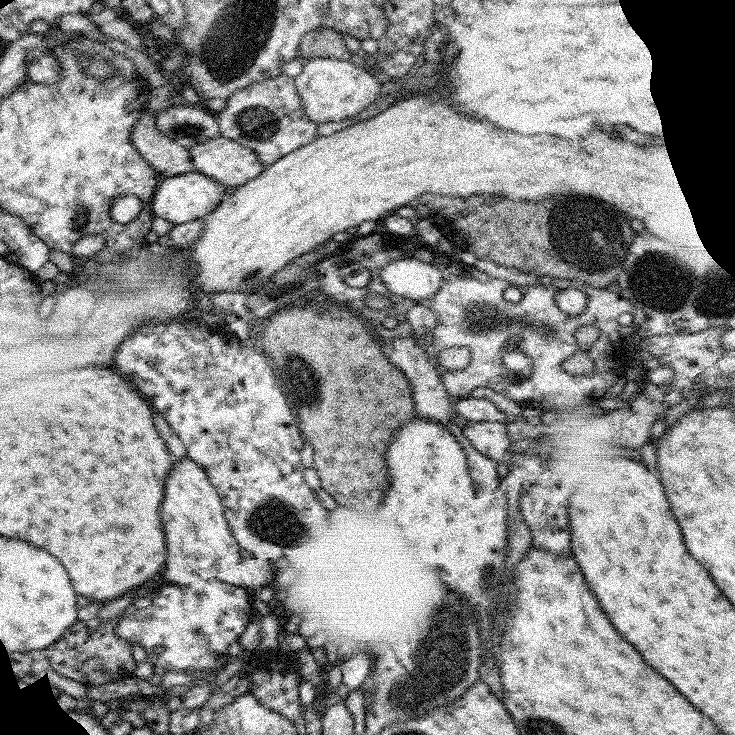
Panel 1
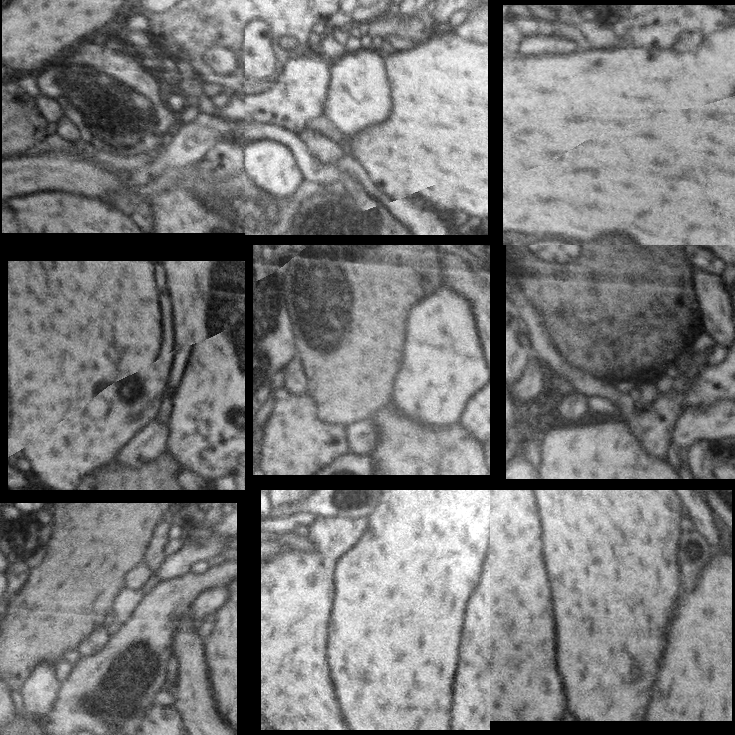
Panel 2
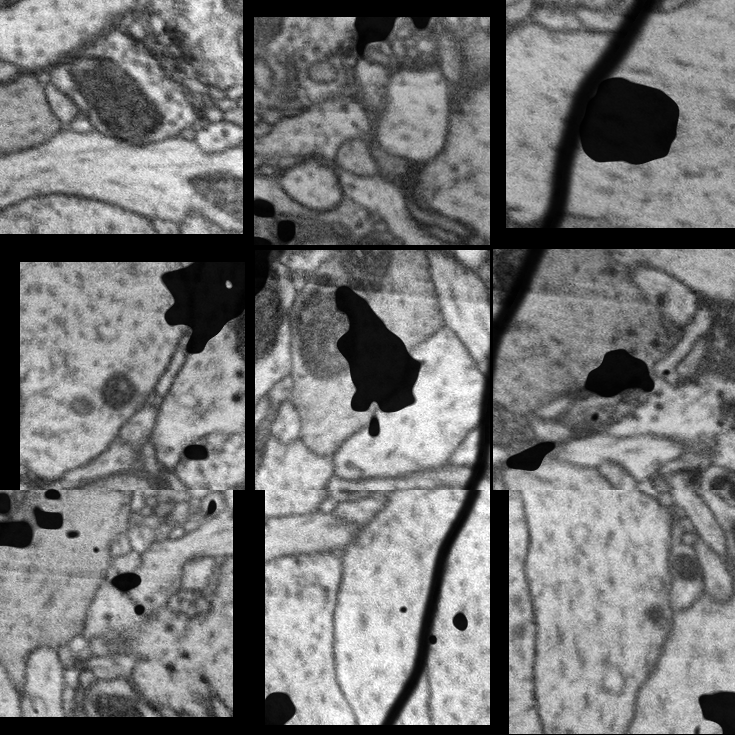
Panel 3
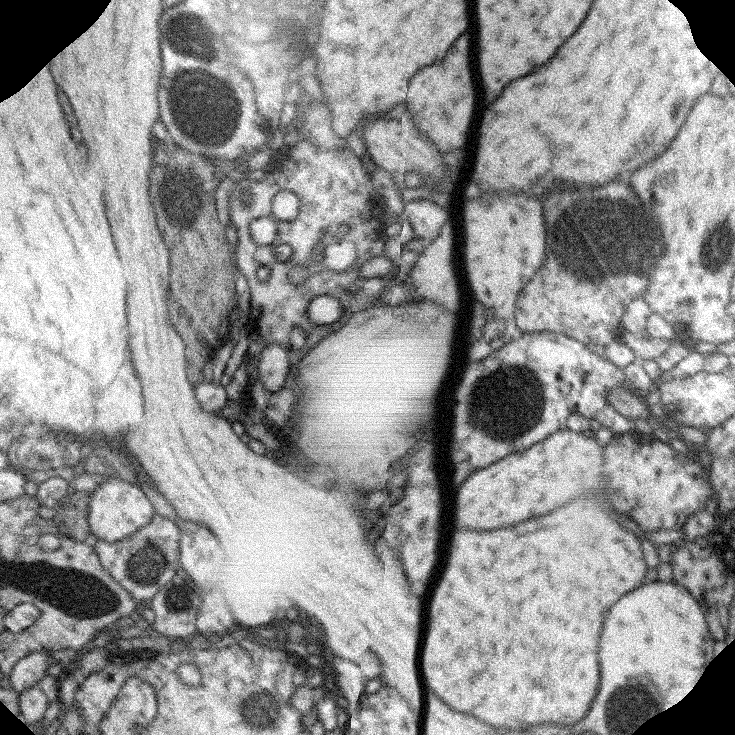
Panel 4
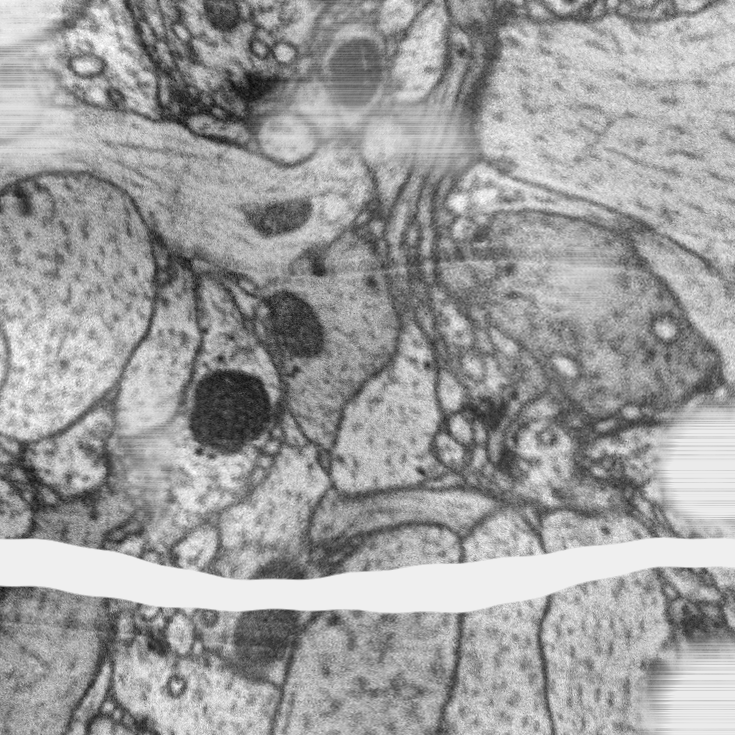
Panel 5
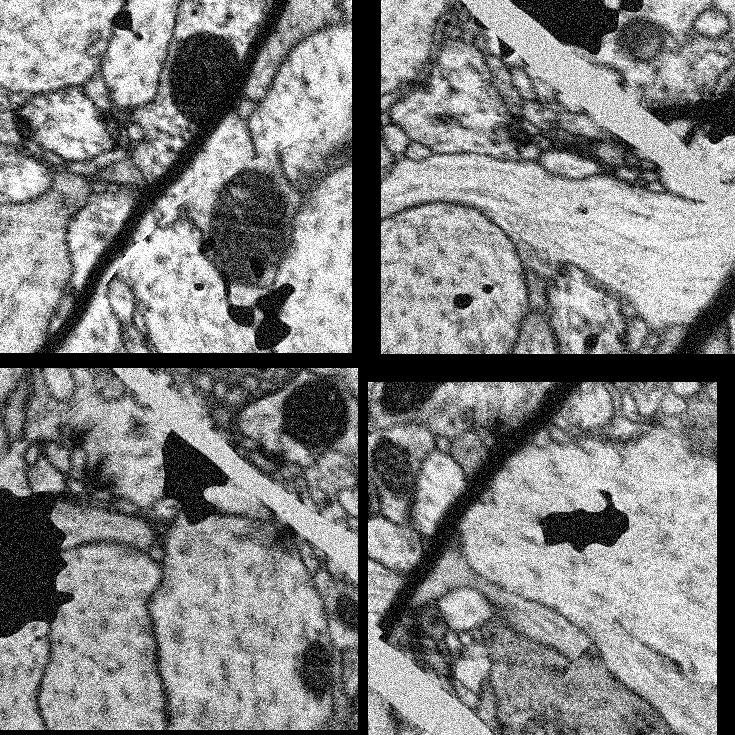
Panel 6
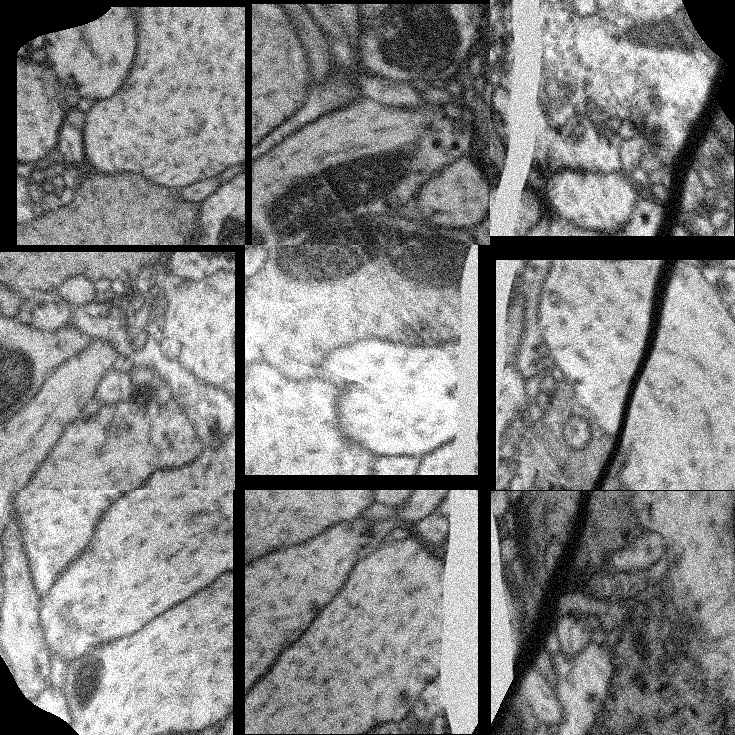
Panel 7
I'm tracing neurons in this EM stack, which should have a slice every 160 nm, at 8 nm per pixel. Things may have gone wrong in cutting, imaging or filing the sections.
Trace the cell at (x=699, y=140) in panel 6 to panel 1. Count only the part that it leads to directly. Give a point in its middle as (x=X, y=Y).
(x=185, y=198)

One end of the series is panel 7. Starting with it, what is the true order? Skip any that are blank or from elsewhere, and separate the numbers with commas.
7, 2, 3, 5, 6, 4, 1

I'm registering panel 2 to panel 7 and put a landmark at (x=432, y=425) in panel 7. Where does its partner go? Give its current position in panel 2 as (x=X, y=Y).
(x=468, y=342)

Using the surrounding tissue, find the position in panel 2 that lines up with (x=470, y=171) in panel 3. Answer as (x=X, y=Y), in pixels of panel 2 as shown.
(x=419, y=151)

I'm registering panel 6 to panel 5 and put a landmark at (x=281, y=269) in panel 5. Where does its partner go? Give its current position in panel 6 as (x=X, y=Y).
(x=677, y=312)

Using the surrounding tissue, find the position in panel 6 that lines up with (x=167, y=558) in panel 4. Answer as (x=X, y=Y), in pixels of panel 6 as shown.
(x=387, y=501)

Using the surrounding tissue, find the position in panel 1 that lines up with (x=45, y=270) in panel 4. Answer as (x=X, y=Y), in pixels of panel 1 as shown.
(x=545, y=66)

